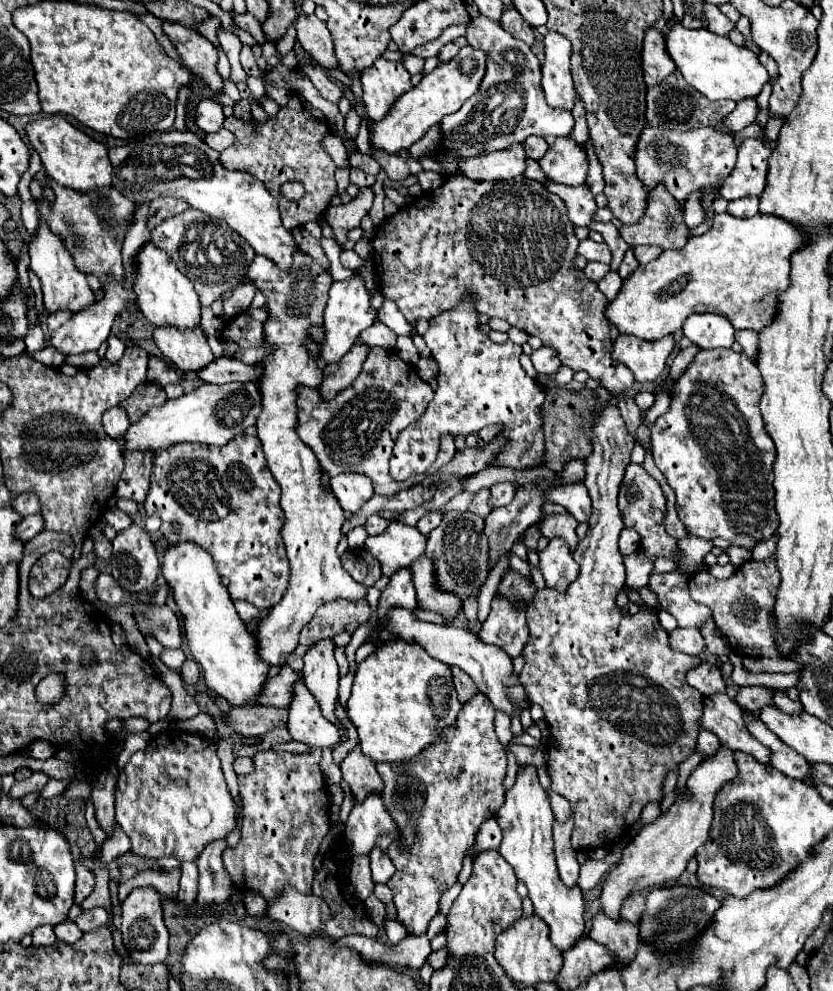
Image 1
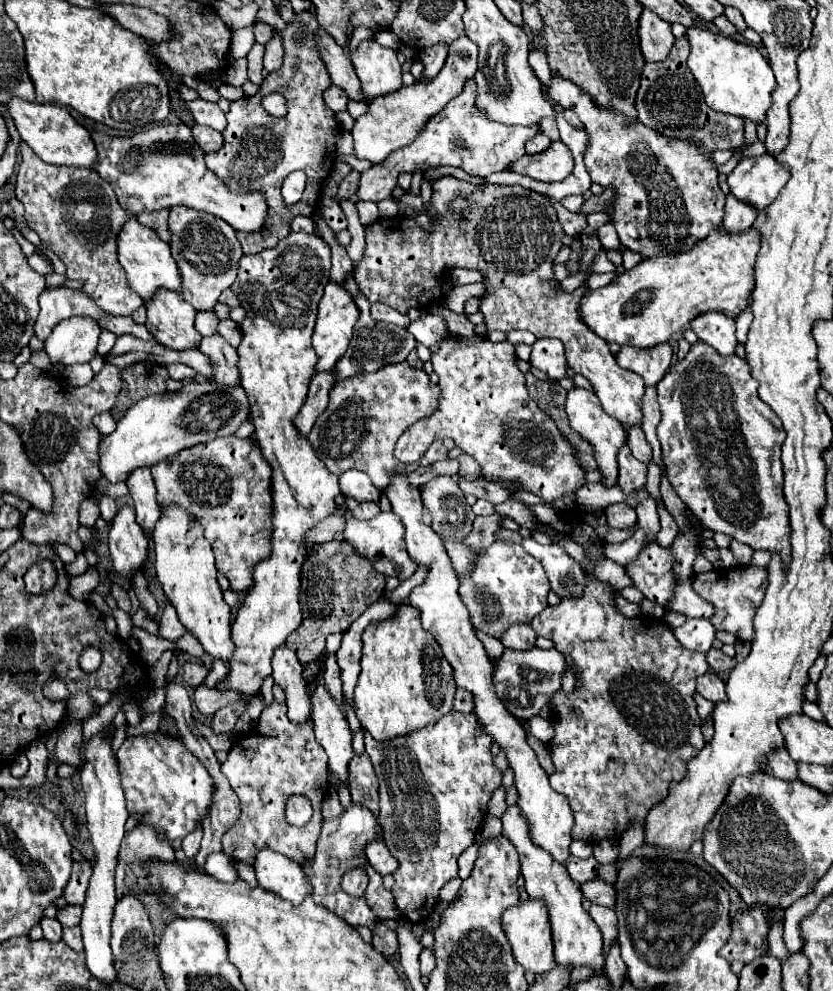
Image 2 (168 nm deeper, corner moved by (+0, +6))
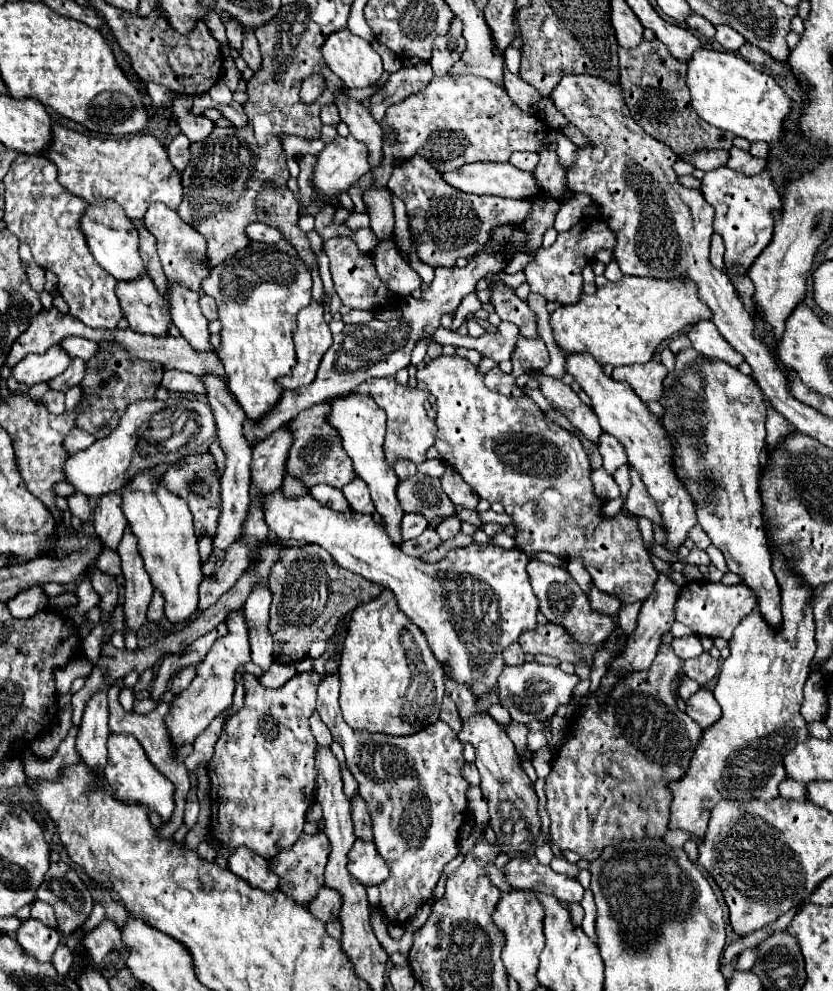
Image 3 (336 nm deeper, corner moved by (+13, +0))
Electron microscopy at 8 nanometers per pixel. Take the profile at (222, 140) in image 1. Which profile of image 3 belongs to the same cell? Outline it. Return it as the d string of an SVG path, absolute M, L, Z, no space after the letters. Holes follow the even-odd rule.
M179 133L179 135L177 135L177 137L167 145L169 161L173 163L175 169L183 171L183 169L187 167L189 159L191 159L191 155L189 155L189 147L191 147L191 141L189 141L183 133Z

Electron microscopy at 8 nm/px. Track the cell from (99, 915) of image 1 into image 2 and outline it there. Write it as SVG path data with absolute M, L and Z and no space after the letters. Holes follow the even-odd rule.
M66 905L66 907L58 909L56 919L62 923L62 927L72 927L72 925L80 923L80 915L82 915L80 905Z

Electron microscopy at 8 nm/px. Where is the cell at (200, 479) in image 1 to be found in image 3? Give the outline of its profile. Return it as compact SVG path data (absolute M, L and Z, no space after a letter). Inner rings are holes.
M201 453L195 457L193 467L187 465L185 461L177 461L173 463L161 477L159 477L159 485L163 485L169 493L181 497L187 501L193 519L195 519L195 533L197 537L201 535L209 535L215 537L217 533L217 523L221 517L221 477L217 471L217 463L215 457L211 453Z

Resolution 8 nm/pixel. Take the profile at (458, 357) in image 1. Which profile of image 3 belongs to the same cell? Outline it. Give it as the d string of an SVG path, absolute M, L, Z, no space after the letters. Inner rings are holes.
M441 355L431 359L417 371L417 381L425 381L427 389L437 399L435 447L441 459L455 467L481 499L487 499L489 503L503 503L505 513L517 527L515 543L519 549L527 553L549 551L563 559L581 557L593 583L603 593L615 595L621 603L645 601L649 597L657 581L657 571L649 561L649 551L643 545L637 523L623 513L615 519L603 517L603 501L593 493L589 479L589 459L575 435L555 423L545 423L541 409L529 397L513 399L487 389L479 367L469 363L465 357ZM545 489L559 491L561 499L543 499Z

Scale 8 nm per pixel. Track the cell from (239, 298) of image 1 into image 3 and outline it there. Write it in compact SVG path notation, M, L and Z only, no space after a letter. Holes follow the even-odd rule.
M203 295L201 299L199 299L199 307L201 307L201 311L203 311L203 315L209 319L209 321L215 321L217 319L217 303L213 301L213 297L209 297L209 295Z

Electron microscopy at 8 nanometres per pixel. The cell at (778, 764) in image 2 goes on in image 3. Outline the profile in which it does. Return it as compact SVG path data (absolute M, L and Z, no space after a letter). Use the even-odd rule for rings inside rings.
M787 777L779 783L779 795L785 799L805 799L805 785Z

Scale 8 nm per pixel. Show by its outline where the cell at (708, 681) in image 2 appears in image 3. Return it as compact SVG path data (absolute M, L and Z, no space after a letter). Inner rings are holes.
M701 687L687 701L687 711L685 713L695 723L699 723L703 729L707 729L709 725L713 725L713 721L717 721L717 717L721 717L721 707L719 707L715 695L711 693L711 689Z

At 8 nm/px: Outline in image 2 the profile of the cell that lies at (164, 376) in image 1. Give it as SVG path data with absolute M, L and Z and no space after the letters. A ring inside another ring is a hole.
M176 363L176 365L168 365L168 373L172 379L178 379L178 381L190 381L194 379L198 373L192 369L192 367L186 367L182 363Z

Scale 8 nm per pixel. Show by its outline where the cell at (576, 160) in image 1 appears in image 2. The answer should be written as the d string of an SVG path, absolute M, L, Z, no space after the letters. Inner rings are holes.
M554 141L540 155L530 155L530 157L524 155L522 159L516 159L510 165L510 171L528 175L536 181L554 183L554 181L566 179L572 173L572 167L574 167L574 161L568 147L562 141Z

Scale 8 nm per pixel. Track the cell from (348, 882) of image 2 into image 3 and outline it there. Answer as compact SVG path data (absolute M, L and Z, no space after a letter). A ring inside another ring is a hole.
M327 885L319 889L317 897L315 897L313 903L309 905L309 911L311 911L317 919L327 921L327 923L337 917L339 909L341 909L341 893L329 889Z

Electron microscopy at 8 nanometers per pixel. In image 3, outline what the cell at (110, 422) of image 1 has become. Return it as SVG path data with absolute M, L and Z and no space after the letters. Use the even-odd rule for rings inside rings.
M79 427L71 429L71 431L67 433L67 437L65 437L65 447L69 449L71 455L77 453L77 451L81 451L81 449L87 449L91 443L95 443L95 437L93 437L91 433L79 429Z

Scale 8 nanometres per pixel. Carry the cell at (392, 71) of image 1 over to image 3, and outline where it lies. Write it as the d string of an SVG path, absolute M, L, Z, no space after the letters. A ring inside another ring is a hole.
M349 29L329 35L321 51L329 69L349 89L373 87L383 75L381 57L377 51Z

